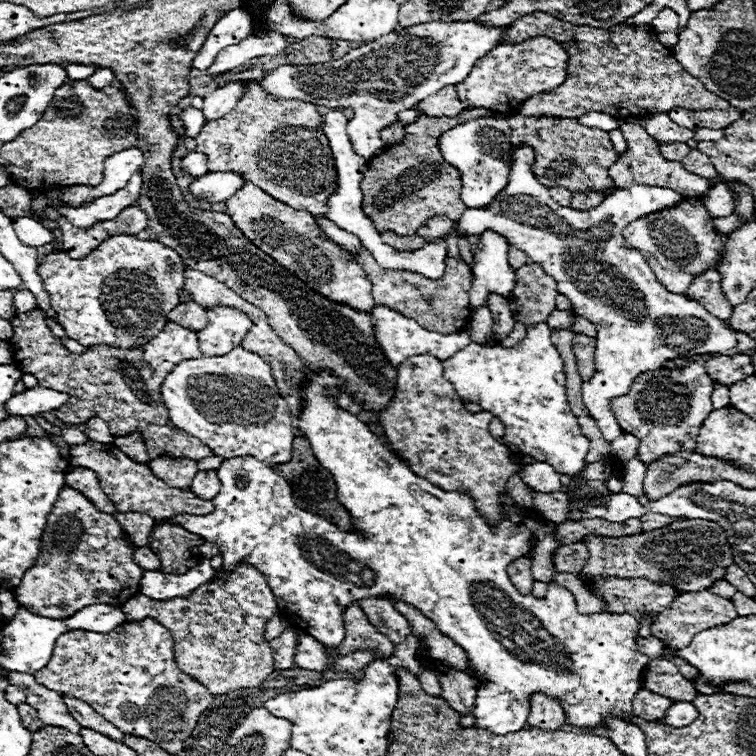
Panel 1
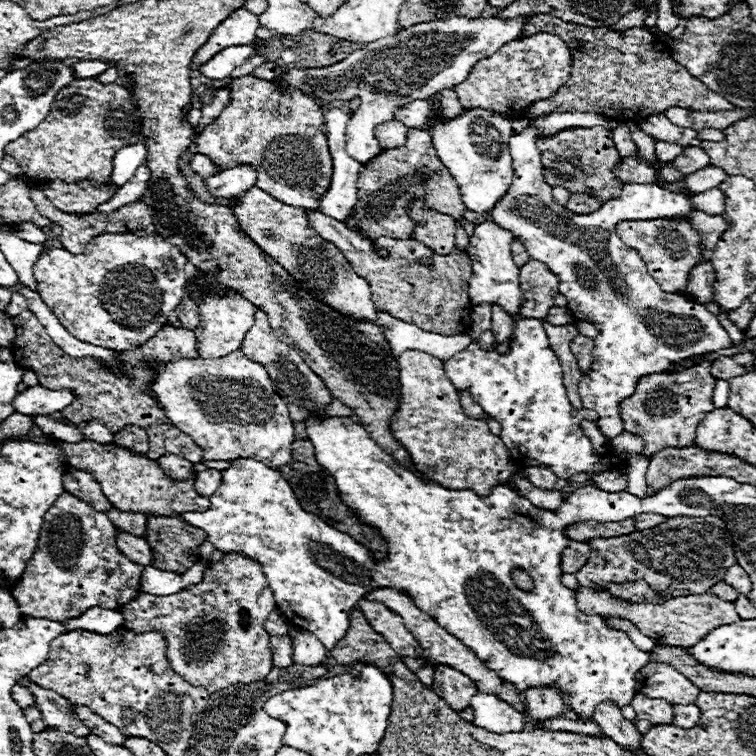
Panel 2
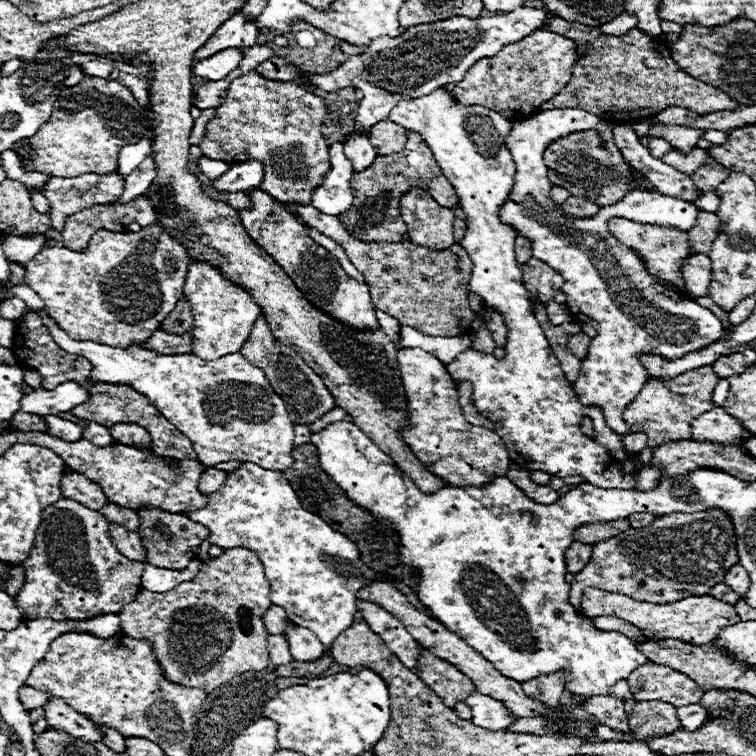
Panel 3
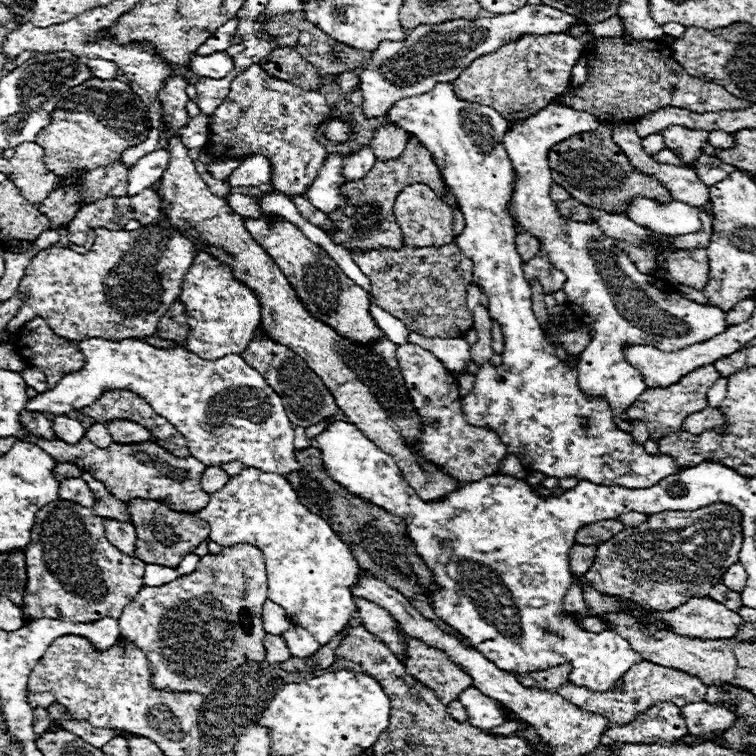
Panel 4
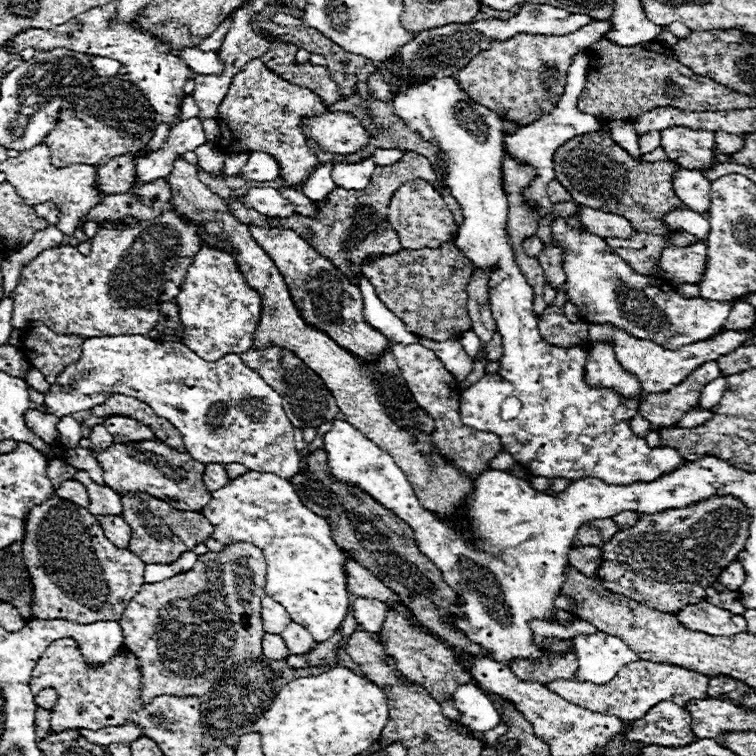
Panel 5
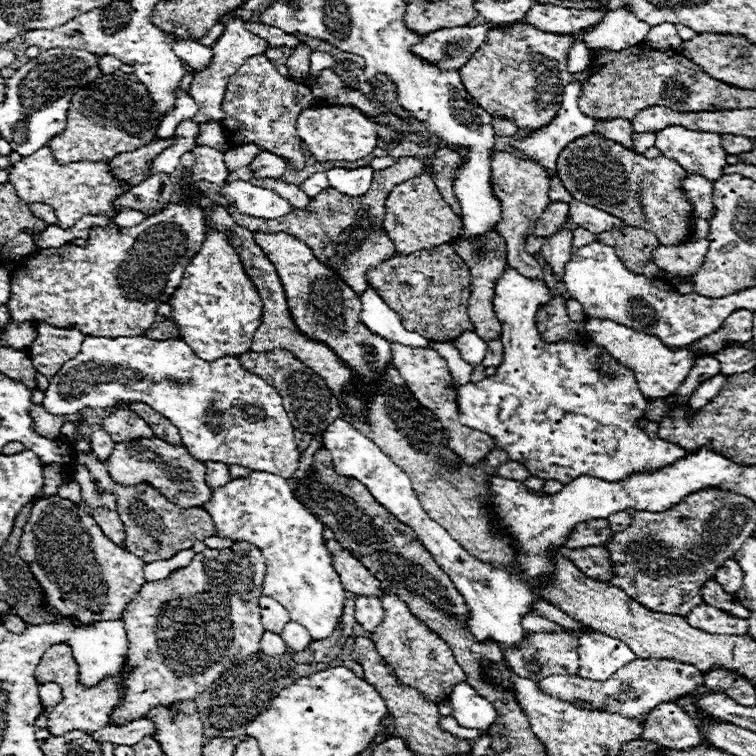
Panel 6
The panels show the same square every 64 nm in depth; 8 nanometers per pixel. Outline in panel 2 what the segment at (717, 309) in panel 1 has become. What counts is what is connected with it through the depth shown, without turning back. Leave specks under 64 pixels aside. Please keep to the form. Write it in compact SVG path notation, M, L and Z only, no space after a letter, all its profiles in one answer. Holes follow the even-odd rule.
M704 258L688 272L686 294L694 298L696 302L708 302L712 300L712 282L714 280L716 280L716 274L712 268L712 262Z

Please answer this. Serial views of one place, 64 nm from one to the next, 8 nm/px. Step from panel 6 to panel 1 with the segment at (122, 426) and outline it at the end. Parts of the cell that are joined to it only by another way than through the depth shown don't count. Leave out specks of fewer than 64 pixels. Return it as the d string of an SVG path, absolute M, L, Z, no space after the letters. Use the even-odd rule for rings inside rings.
M132 432L128 436L116 436L114 444L120 446L120 450L124 450L130 458L136 458L136 462L150 462L146 444L144 444L140 432Z

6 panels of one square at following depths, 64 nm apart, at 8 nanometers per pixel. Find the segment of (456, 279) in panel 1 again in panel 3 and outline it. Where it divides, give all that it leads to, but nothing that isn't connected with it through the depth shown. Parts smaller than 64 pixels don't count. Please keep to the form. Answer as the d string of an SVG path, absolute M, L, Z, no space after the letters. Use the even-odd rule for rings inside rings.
M296 204L296 210L308 226L332 236L334 242L344 246L348 258L356 270L364 274L366 284L370 286L374 308L392 314L404 326L412 326L422 334L450 338L468 332L474 320L474 312L468 306L468 280L472 274L472 260L460 244L452 244L446 250L430 250L412 242L364 244L344 232L344 226L336 216L322 214L310 204Z

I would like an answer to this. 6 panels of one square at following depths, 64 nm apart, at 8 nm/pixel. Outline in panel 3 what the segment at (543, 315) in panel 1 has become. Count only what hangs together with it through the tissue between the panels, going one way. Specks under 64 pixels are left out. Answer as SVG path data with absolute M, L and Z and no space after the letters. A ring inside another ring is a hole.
M530 258L526 264L522 264L522 270L524 270L524 286L528 286L536 302L546 304L554 300L554 296L562 290L564 278L546 262L538 258Z

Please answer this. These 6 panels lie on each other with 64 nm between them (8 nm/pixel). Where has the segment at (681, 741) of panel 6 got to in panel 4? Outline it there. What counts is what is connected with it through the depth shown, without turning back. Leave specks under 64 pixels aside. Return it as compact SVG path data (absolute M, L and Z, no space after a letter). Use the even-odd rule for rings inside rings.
M656 702L626 726L612 726L604 733L614 742L628 744L672 744L686 734L686 720L672 702Z

